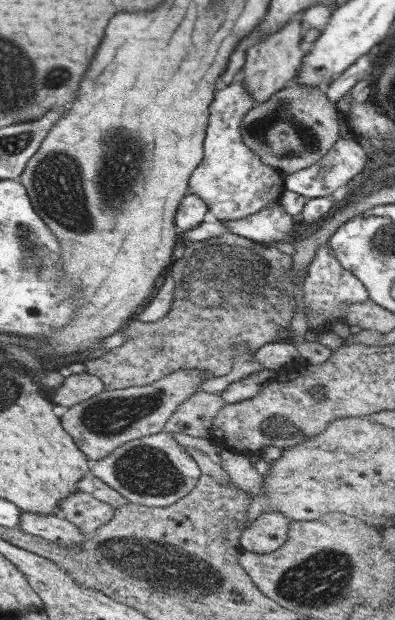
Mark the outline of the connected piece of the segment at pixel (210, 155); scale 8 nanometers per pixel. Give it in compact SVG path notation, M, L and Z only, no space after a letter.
M241 75L223 88L217 87L211 100L208 140L203 140L204 164L191 172L190 193L204 202L217 221L246 218L278 200L284 189L284 175L262 163L259 156L242 142L239 124L253 104L253 97L242 84Z

